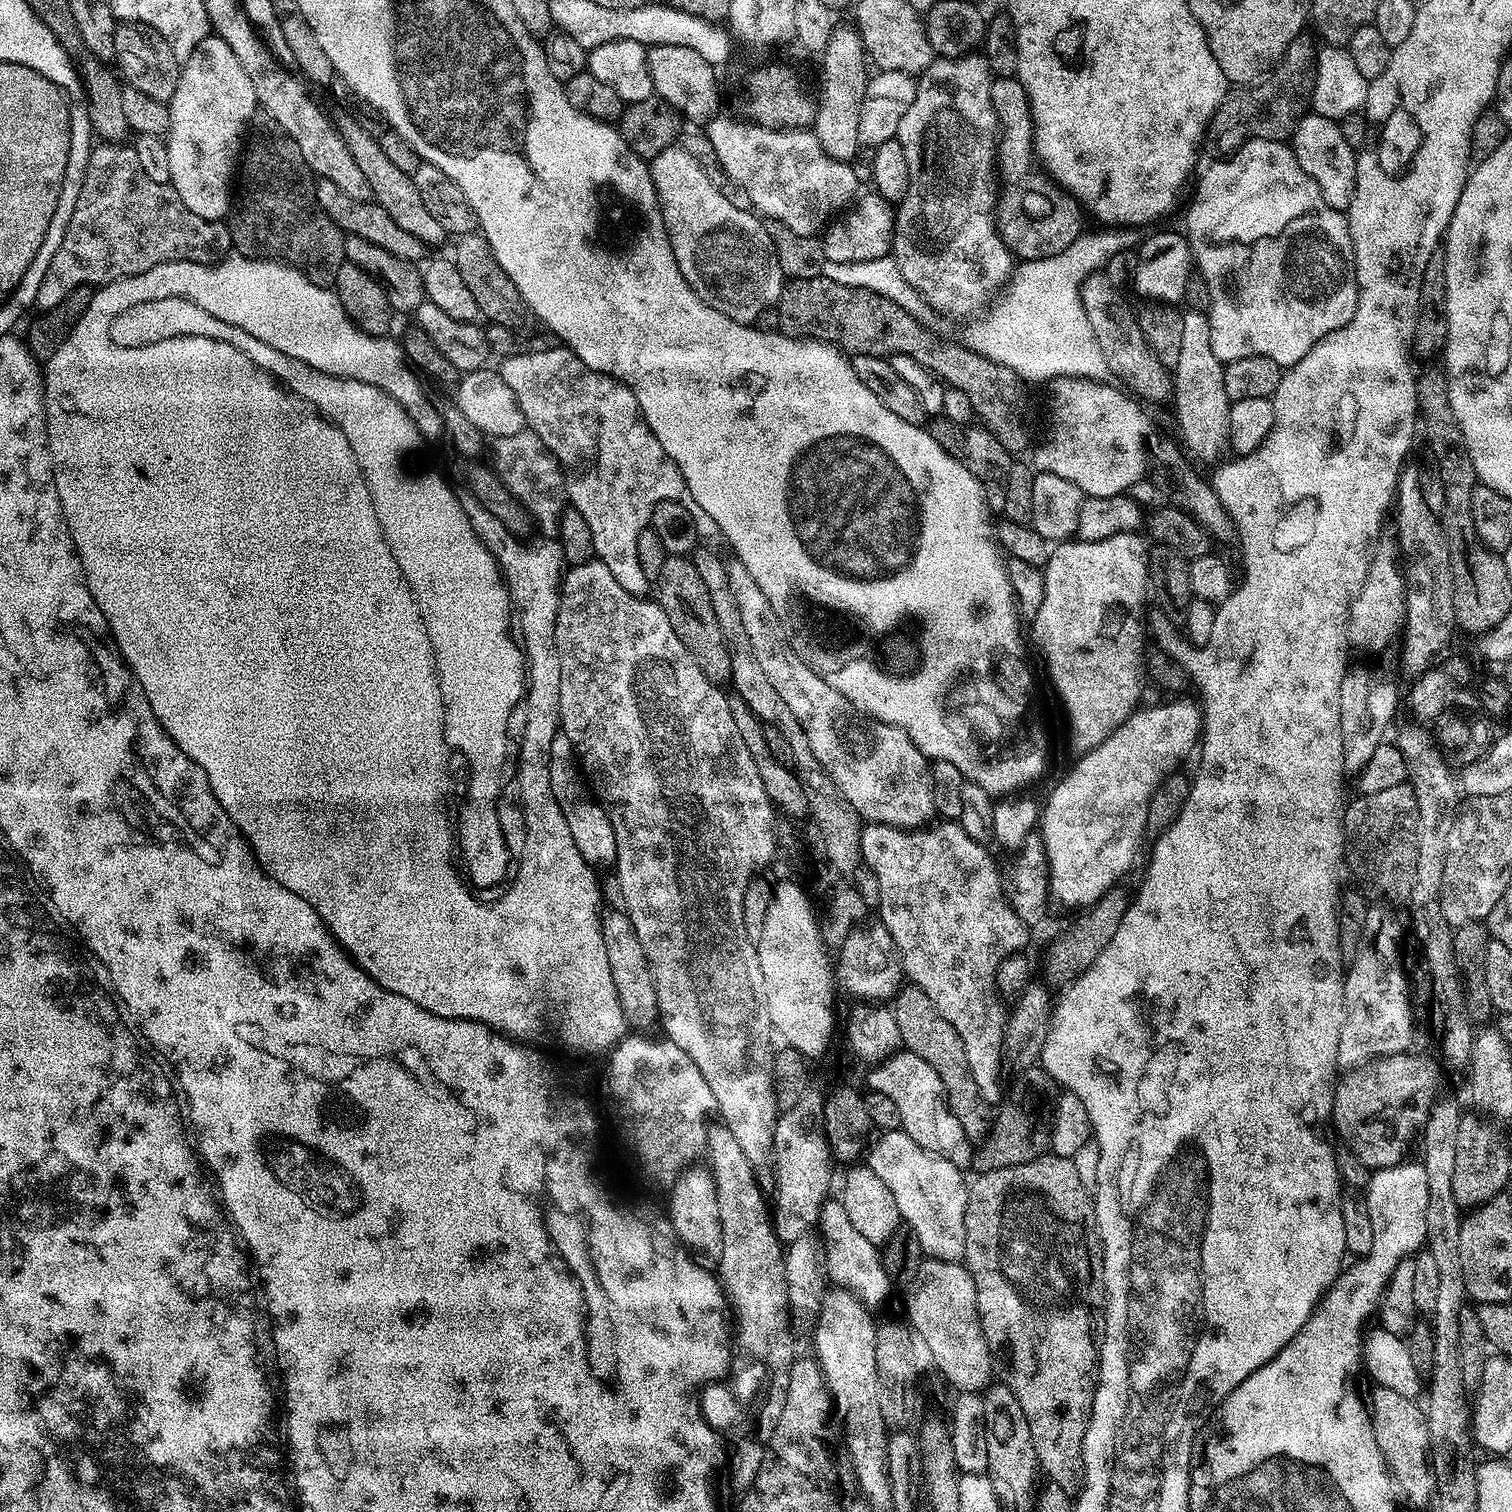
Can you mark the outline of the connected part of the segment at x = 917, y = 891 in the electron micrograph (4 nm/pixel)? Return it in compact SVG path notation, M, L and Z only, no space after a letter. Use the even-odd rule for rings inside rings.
M932 822L927 826L919 828L895 828L890 824L865 823L860 830L860 858L863 867L872 872L878 884L878 918L890 930L894 938L896 948L900 952L900 965L904 968L904 975L911 983L918 985L926 998L934 1002L938 1014L958 1030L958 1038L962 1038L962 1047L966 1049L966 1062L970 1062L970 1074L974 1074L974 1082L978 1085L978 1094L989 1106L996 1106L1001 1103L1002 1090L1000 1092L1000 1066L1002 1067L1002 1053L1004 1050L1004 1026L1006 1023L1006 1012L1003 1012L1002 1001L997 995L995 972L998 970L999 963L1007 956L1014 955L1021 951L1022 946L1028 940L1029 925L1024 924L1016 911L1012 908L1012 901L1006 895L1006 884L1000 880L1000 872L996 869L996 864L992 861L992 856L988 853L989 849L980 844L958 822Z

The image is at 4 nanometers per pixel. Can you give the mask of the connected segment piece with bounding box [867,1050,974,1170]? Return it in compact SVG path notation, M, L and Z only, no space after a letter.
M900 1050L894 1058L888 1058L869 1068L872 1069L868 1072L867 1087L878 1094L886 1094L886 1098L891 1098L898 1105L904 1123L902 1130L907 1136L914 1138L914 1142L918 1142L922 1150L946 1158L946 1162L954 1162L954 1166L961 1170L971 1165L973 1141L969 1140L966 1130L962 1130L958 1118L954 1118L944 1094L942 1078L938 1078L934 1066L915 1059L907 1050Z

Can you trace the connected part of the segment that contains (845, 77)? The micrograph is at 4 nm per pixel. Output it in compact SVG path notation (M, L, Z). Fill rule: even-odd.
M837 23L820 64L820 100L816 109L814 131L822 148L838 160L855 161L856 151L862 148L858 138L858 121L862 115L862 98L870 79L868 52L860 37L859 28L851 23ZM849 24L849 25L848 25Z

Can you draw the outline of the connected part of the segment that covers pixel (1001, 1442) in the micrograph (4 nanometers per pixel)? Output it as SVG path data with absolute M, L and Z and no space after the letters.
M989 1383L982 1395L982 1411L986 1413L986 1451L990 1453L987 1475L994 1478L1001 1497L1008 1499L1009 1496L1010 1499L1016 1500L1028 1491L1033 1491L1032 1471L1035 1473L1038 1468L1034 1438L1030 1438L1030 1422L1026 1422L1026 1414L1018 1403L1018 1398L1014 1398L1014 1390L1010 1390L1008 1384Z

